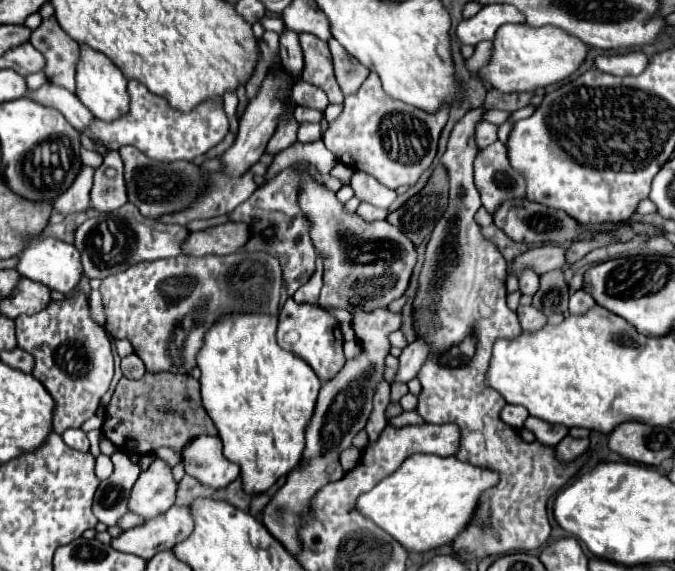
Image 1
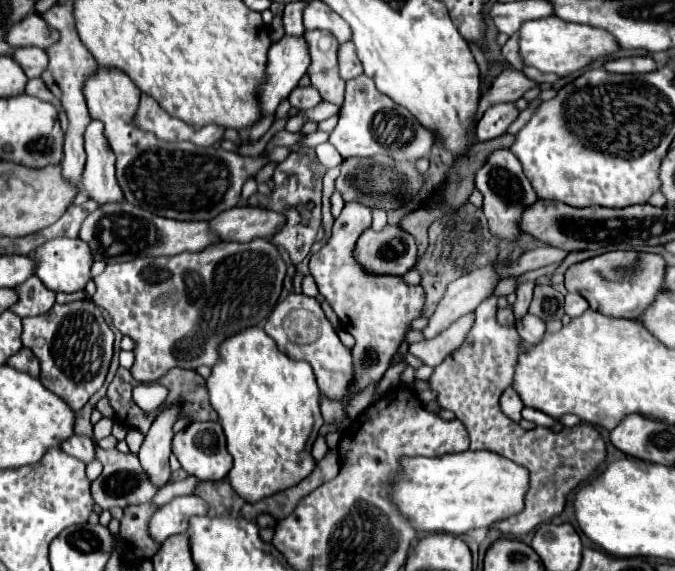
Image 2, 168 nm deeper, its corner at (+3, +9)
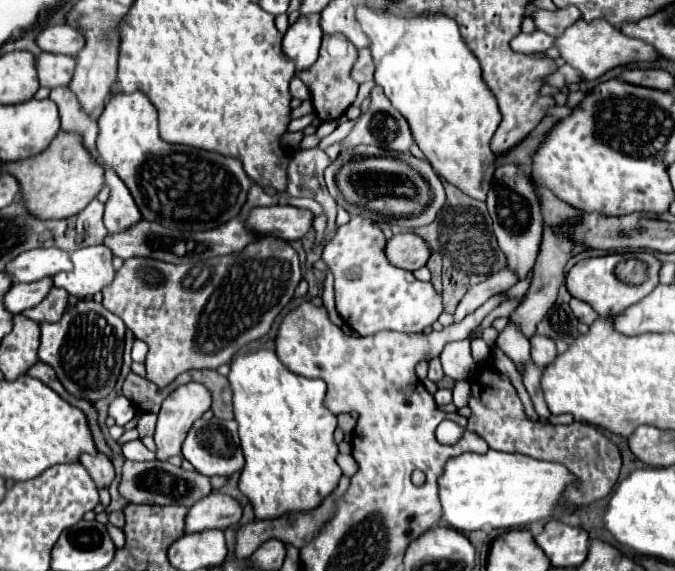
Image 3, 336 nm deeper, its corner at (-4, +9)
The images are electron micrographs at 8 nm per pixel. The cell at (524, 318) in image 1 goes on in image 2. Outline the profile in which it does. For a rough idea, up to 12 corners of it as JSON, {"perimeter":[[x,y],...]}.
{"perimeter":[[526,314],[516,330],[526,346],[540,342],[546,324],[538,316]]}

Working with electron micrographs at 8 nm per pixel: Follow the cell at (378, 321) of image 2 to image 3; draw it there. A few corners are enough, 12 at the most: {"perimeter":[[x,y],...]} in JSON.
{"perimeter":[[353,216],[325,244],[337,312],[359,336],[423,332],[441,294]]}

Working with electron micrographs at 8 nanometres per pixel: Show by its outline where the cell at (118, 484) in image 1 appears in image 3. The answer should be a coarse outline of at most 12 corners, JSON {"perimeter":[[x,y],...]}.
{"perimeter":[[169,462],[123,464],[119,492],[135,504],[193,506],[207,476]]}

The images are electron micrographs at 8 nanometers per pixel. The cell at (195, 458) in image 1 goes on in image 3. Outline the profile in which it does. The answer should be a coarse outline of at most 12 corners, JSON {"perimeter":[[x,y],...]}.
{"perimeter":[[197,420],[183,456],[205,476],[243,468],[235,420]]}

